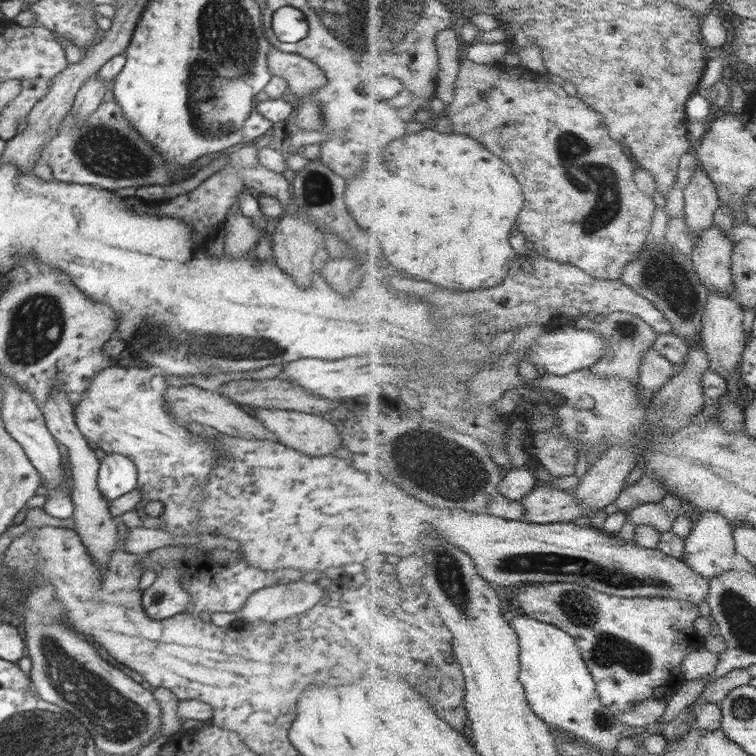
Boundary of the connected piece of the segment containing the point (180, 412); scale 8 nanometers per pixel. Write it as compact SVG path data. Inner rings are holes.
M168 385L165 392L165 404L177 422L189 426L192 422L202 424L206 429L225 435L244 437L248 440L273 440L277 442L274 433L270 432L256 417L252 417L232 400L217 391L204 390L195 385L175 387Z

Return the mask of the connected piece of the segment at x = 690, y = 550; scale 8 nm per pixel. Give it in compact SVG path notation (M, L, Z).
M719 510L698 513L695 518L694 532L687 539L684 560L710 580L730 572L732 564L734 564L734 558L736 558L736 552L738 552L733 524Z

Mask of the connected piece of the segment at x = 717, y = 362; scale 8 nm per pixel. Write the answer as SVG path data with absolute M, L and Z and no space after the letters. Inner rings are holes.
M711 292L706 307L705 327L701 341L712 359L711 368L724 375L727 380L740 379L740 368L748 344L748 336L746 339L746 328L744 328L744 316L746 316L746 309L740 300L725 292Z

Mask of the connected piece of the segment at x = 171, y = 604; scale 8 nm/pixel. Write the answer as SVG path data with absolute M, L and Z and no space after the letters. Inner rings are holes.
M180 568L158 572L154 584L142 591L141 602L146 616L166 619L183 613L190 605L190 594L180 584Z

